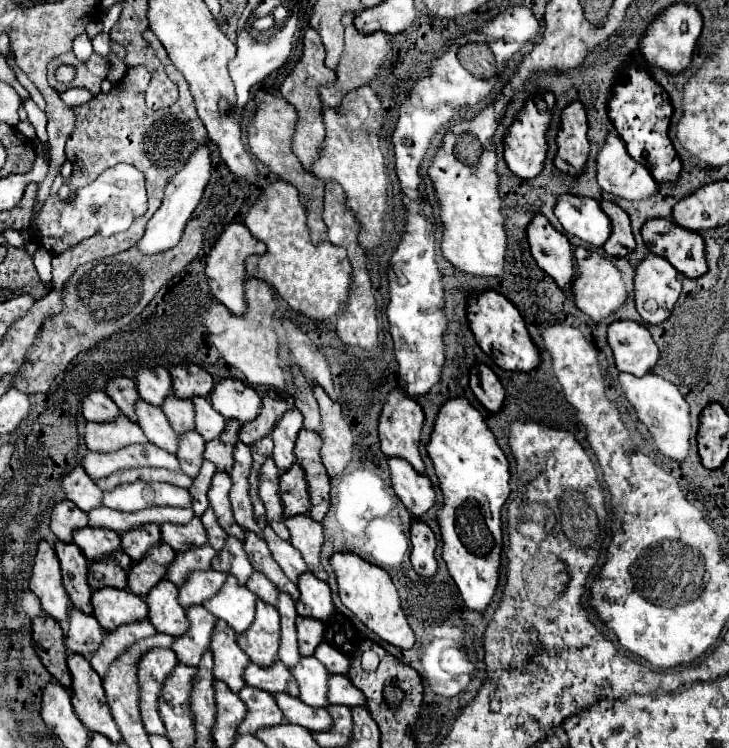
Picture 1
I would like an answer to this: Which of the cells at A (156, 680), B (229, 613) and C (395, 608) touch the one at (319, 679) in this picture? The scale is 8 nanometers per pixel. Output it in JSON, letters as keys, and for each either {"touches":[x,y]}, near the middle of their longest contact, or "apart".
{"A":"apart","B":"apart","C":"apart"}

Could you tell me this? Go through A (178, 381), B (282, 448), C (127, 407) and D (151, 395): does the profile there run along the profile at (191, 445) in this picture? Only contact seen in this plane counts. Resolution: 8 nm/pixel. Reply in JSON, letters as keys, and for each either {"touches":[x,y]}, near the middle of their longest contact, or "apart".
{"A":"apart","B":"apart","C":"apart","D":"apart"}

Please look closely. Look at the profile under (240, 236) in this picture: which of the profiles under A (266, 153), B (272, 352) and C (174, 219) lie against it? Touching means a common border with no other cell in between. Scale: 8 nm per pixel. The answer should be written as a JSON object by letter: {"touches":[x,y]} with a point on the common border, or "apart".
{"A":"apart","B":{"touches":[246,303]},"C":"apart"}

